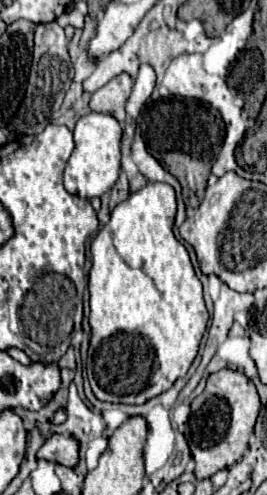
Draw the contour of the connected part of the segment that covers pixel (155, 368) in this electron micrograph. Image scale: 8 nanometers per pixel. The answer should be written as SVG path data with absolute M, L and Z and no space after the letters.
M148 183L114 207L110 223L92 241L92 269L88 277L92 337L86 371L92 393L100 401L142 405L168 391L178 377L184 377L198 353L208 311L202 297L202 283L192 269L188 251L172 233L174 215L174 189L168 183Z

